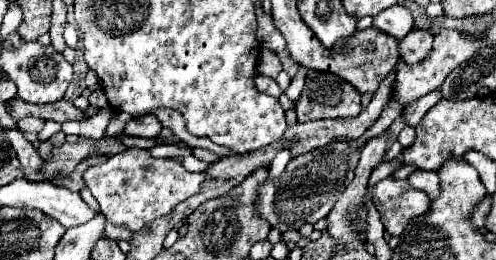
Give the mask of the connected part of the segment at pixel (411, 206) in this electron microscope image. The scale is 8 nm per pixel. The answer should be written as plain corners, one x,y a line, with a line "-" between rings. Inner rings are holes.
387,177
377,181
371,191
373,203
381,215
385,231
391,235
401,235
405,225
419,215
429,213
431,199
425,191
411,187
407,181

